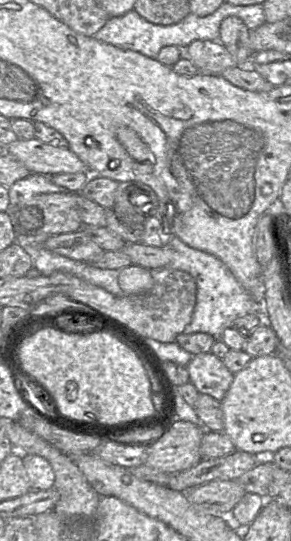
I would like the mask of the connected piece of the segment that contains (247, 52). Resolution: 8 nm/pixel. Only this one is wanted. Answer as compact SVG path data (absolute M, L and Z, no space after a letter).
M236 16L226 17L220 24L219 41L228 49L236 60L236 67L243 70L254 70L254 60L250 63L250 57L254 54L249 44L249 28L244 21Z

